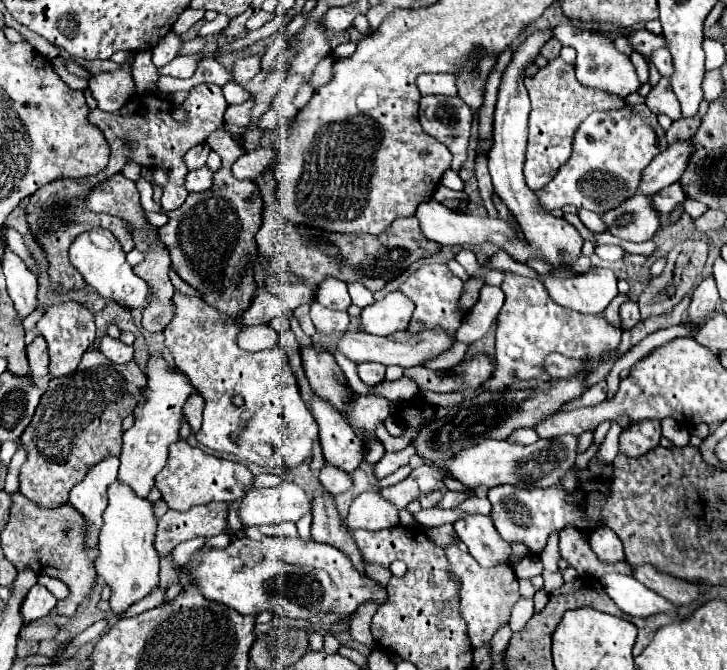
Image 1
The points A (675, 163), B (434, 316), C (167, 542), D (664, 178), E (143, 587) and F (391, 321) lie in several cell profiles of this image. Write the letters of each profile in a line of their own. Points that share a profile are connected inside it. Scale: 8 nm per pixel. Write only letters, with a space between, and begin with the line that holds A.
A D
B
C
E
F

